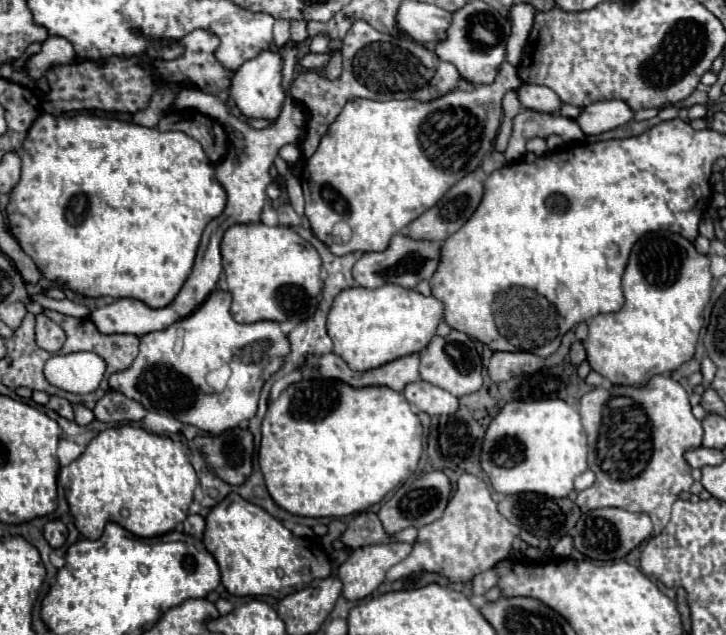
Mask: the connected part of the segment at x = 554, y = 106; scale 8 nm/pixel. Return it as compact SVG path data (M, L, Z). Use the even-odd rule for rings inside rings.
M521 85L519 89L519 99L523 107L529 109L537 109L541 113L557 113L563 105L563 101L559 99L559 95L555 95L555 91L551 91L549 87L541 87L541 85Z

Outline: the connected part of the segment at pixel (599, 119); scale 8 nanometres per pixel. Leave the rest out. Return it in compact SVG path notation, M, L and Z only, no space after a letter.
M611 99L611 101L591 103L577 117L577 123L585 135L601 135L605 131L629 123L631 119L633 119L633 109L621 99Z

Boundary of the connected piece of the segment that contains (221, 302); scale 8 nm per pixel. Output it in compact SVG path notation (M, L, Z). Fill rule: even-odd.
M215 289L187 319L181 319L163 331L143 335L133 365L127 371L111 375L111 389L143 403L149 411L175 417L181 423L195 425L213 435L251 419L257 413L263 383L283 367L291 347L279 323L237 323L229 313L229 305L231 293ZM223 363L233 367L233 377L229 377L225 391L217 395L207 385L205 375Z

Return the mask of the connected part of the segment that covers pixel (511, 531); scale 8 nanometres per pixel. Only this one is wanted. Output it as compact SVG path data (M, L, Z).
M461 475L457 489L445 509L445 515L435 523L421 527L413 551L407 559L387 571L389 581L409 577L419 571L433 571L447 577L451 583L469 581L477 573L493 569L497 561L505 559L511 551L513 539L519 535L519 527L509 523L491 499L489 487L475 475Z

